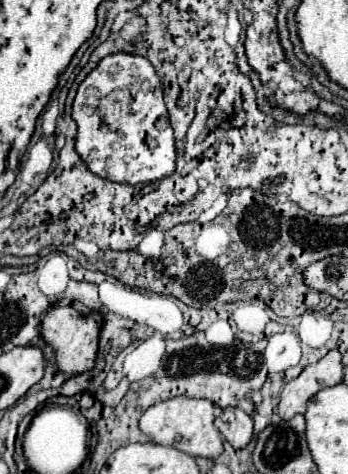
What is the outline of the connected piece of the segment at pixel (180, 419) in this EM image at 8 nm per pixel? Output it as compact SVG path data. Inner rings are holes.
M175 396L171 400L159 402L151 406L139 420L139 428L153 442L163 446L173 446L185 454L201 456L201 458L217 458L223 452L221 432L213 424L215 420L215 404L211 400L197 400L189 396Z

